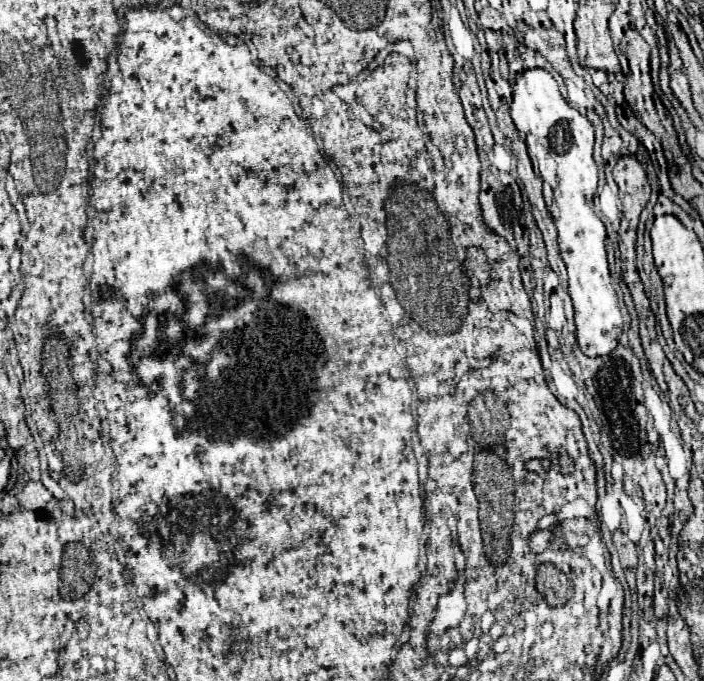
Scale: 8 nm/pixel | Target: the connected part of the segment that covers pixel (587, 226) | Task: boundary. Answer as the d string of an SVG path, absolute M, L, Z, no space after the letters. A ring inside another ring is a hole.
M541 68L527 70L513 88L511 118L521 136L535 136L547 150L553 168L541 168L543 196L559 232L561 258L569 272L569 296L575 308L577 342L587 356L609 356L623 330L617 296L611 284L605 250L605 226L593 212L597 166L593 160L593 126L587 116L571 108L559 94L553 76Z

